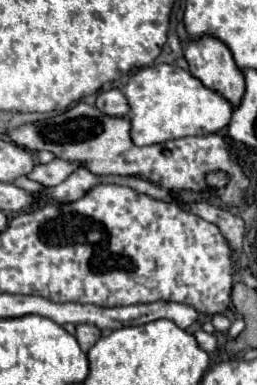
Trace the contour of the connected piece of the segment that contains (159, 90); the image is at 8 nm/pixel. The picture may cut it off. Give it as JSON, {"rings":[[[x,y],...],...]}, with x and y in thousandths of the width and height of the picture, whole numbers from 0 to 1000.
{"rings":[[[603,166],[541,177],[486,223],[486,249],[510,275],[510,358],[533,379],[619,374],[712,353],[829,348],[891,327],[907,275],[852,239],[790,223],[735,182],[681,166]]]}

